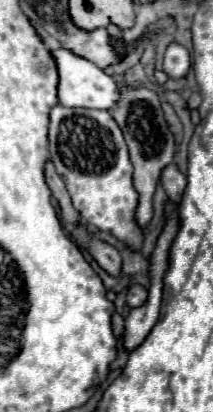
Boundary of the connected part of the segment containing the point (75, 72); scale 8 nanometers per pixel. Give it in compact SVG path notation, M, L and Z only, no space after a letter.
M65 48L51 50L51 56L55 58L57 72L59 72L59 102L69 108L99 108L113 112L117 108L117 102L121 98L117 82L113 76L109 76L105 70L101 70L91 60L77 56Z

